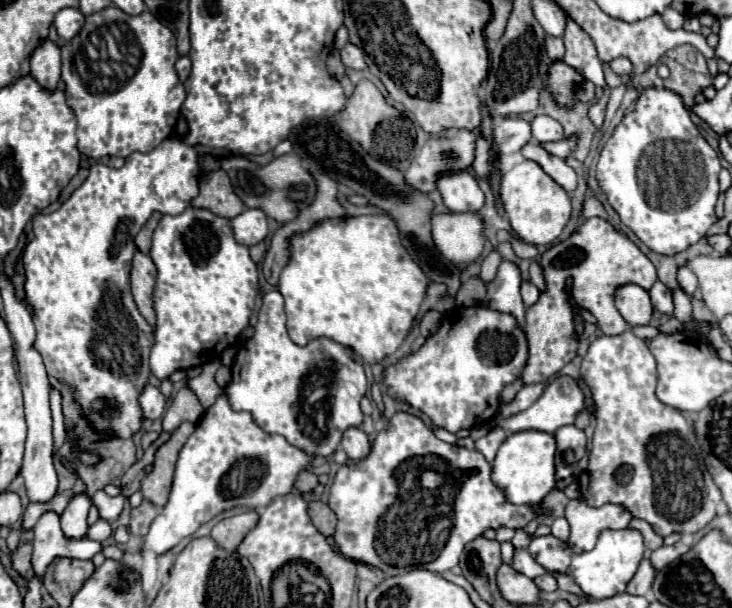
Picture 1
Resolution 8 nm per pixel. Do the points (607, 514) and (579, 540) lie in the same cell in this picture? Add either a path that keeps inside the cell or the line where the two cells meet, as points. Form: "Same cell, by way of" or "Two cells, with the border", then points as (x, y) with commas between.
Same cell, by way of (593, 527)

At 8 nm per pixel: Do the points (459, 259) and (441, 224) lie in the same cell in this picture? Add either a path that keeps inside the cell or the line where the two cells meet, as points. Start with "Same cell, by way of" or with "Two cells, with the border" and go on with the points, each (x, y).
Same cell, by way of (447, 237)

